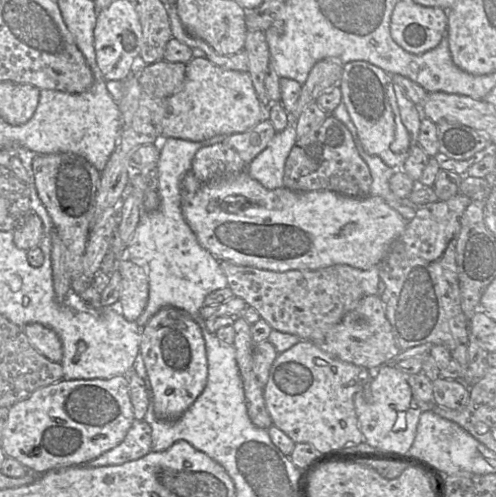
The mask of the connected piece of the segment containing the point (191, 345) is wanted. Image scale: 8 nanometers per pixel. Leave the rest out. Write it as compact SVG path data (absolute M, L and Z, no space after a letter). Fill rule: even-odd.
M174 307L162 308L142 328L139 353L149 378L155 416L160 420L178 419L207 384L207 354L201 328L186 312Z

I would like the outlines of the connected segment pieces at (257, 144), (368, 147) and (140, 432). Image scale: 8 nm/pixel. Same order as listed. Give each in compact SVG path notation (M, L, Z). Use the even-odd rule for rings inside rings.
M268 119L258 122L246 132L226 136L223 142L239 154L247 167L267 147L275 134L273 124Z
M351 61L343 65L339 82L342 102L354 123L364 150L378 156L393 169L401 169L412 149L418 145L421 108L410 101L392 76L369 62Z
M135 420L124 439L85 465L89 467L120 465L137 460L151 451L151 429L143 420Z

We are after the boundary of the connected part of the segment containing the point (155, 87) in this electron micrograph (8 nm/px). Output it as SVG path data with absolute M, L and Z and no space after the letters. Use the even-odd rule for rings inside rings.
M161 60L136 67L134 73L143 91L152 97L167 99L182 89L186 66L180 62Z

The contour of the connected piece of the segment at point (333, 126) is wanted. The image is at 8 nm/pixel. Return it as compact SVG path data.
M332 114L316 130L297 139L284 168L284 187L293 191L332 191L349 197L370 195L372 178L348 128Z

